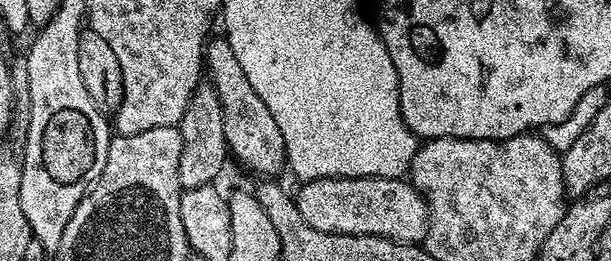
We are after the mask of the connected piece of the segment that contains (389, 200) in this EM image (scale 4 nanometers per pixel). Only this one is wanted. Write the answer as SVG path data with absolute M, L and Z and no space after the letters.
M315 179L301 186L296 208L310 229L335 235L373 235L419 244L428 228L428 203L411 182L399 179Z

